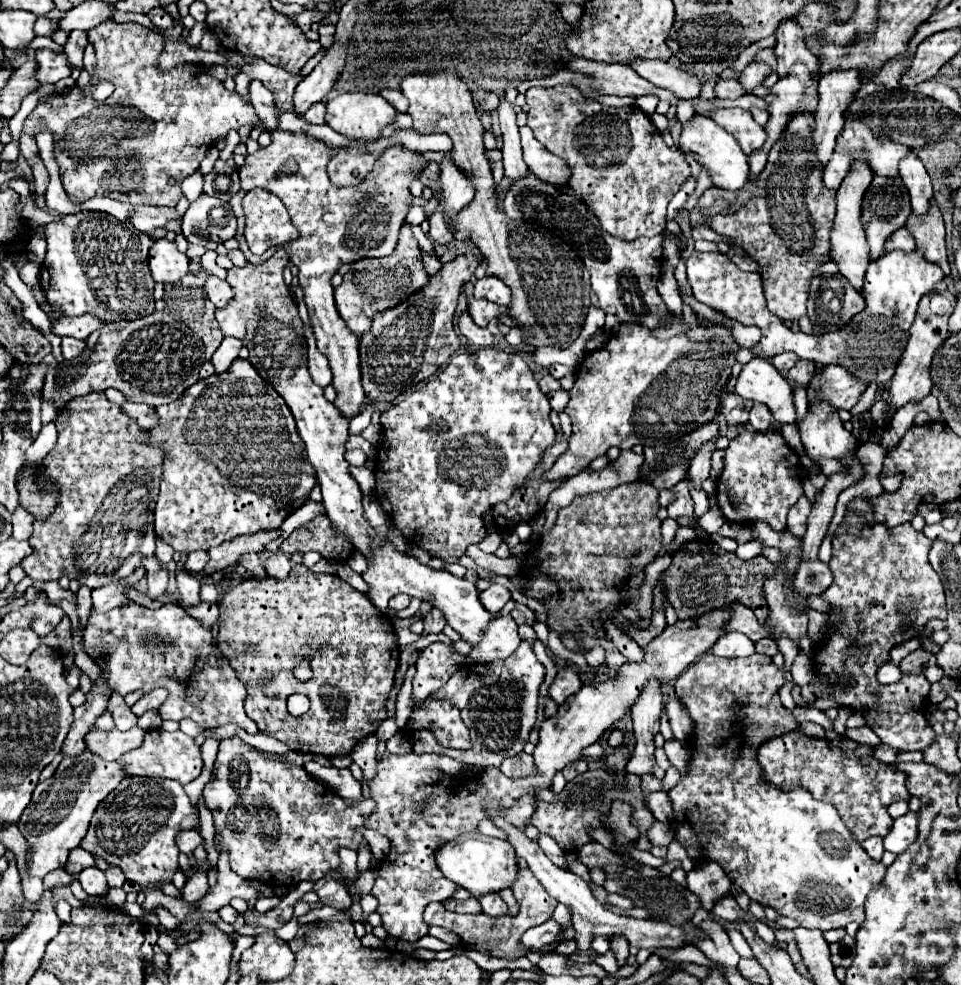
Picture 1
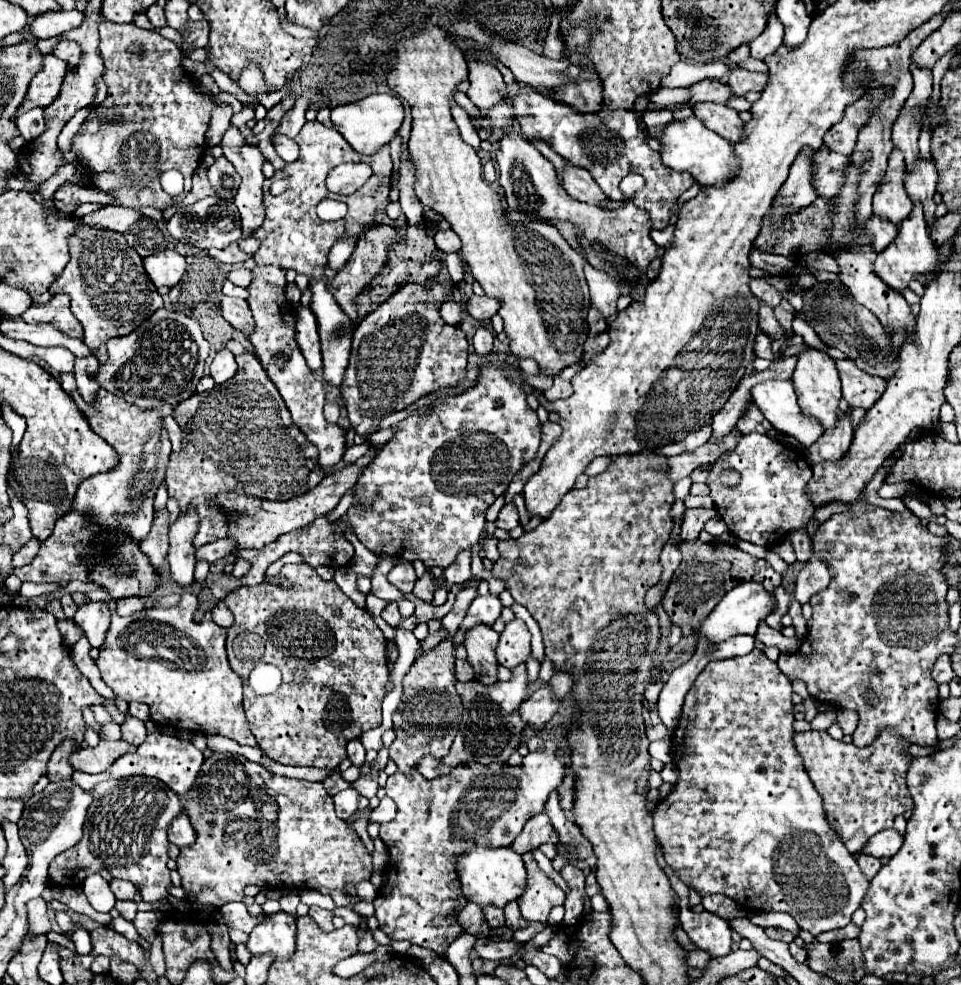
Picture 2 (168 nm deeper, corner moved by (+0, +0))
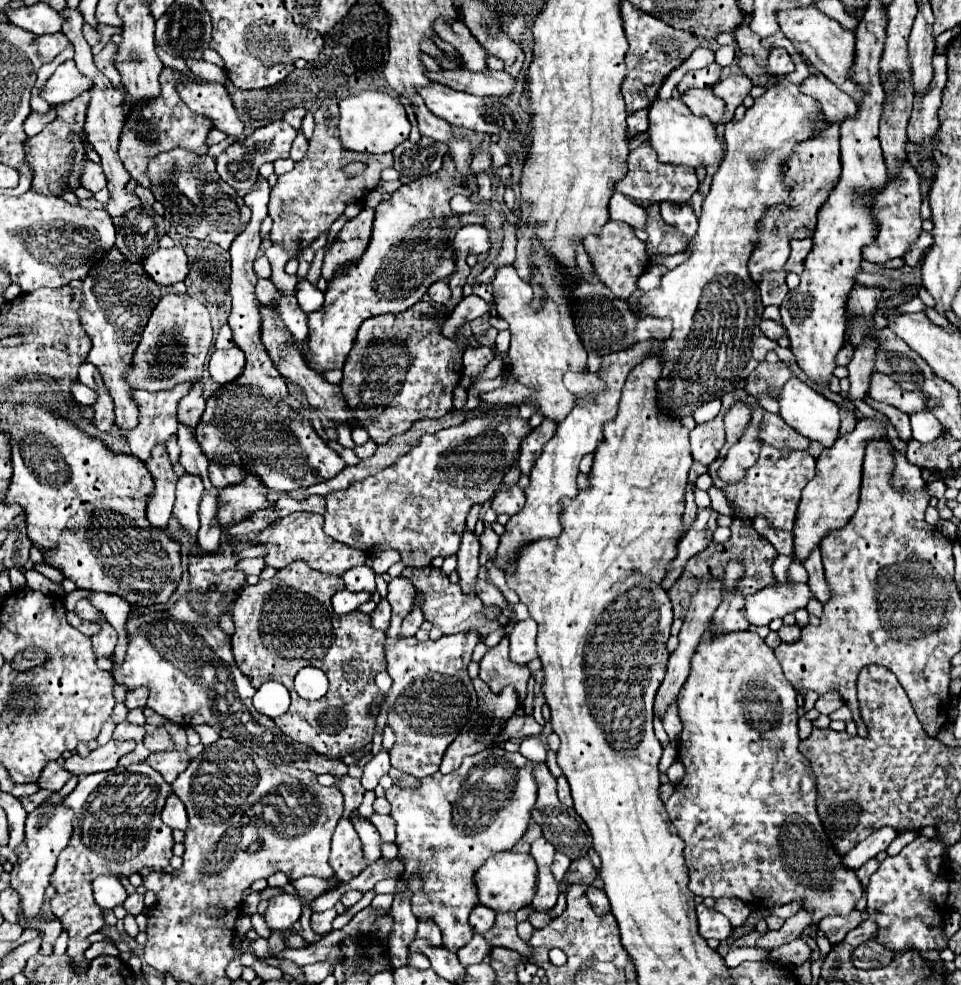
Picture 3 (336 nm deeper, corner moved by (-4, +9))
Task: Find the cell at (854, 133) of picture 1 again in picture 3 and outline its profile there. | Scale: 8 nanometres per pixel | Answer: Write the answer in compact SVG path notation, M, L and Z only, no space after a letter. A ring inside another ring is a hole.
M814 72L810 78L806 78L800 84L800 90L820 102L822 112L830 122L840 124L856 112L856 102L848 98L848 94L844 94L834 82L828 82L828 78L820 72Z

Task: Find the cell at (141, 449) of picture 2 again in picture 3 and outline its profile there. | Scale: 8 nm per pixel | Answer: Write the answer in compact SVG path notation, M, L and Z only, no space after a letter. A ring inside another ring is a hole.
M182 382L180 386L174 386L172 390L162 390L162 392L148 392L148 390L134 390L134 400L140 408L140 424L138 428L130 432L122 432L122 436L128 440L132 454L140 458L142 462L150 458L150 450L156 444L166 442L172 434L178 430L178 402L192 390L194 382Z

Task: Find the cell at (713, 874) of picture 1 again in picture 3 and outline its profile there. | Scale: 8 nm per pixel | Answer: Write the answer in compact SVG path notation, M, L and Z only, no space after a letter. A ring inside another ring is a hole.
M720 898L720 900L716 900L714 908L730 920L732 928L742 926L746 922L746 918L750 916L750 912L752 912L746 902L740 902L740 898Z

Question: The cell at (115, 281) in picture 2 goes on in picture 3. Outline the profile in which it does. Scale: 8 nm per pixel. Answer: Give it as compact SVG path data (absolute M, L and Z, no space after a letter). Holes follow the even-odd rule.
M110 250L104 260L92 266L92 274L84 280L84 310L80 310L82 328L92 340L92 348L88 352L86 362L94 364L108 388L114 410L116 410L116 426L122 430L132 430L138 426L138 406L132 398L132 388L126 382L128 370L132 368L134 350L142 338L142 330L154 310L154 304L160 300L160 286L148 278L142 264L132 264L124 260L118 250Z

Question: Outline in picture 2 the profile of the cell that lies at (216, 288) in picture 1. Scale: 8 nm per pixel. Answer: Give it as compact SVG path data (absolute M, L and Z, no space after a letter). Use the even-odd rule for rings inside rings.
M222 297L222 315L228 319L228 323L242 331L242 333L250 333L254 329L254 321L252 321L252 315L250 315L250 307L244 299L238 299L238 297Z

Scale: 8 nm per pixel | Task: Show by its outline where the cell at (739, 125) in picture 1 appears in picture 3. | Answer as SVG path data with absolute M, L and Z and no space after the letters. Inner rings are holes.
M690 88L680 96L680 100L692 110L694 116L706 116L714 124L720 124L720 118L724 112L724 100L714 96L714 92L710 88L708 90Z

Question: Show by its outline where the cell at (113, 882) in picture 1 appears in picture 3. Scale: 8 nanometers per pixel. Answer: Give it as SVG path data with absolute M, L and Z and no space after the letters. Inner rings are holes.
M130 894L122 906L126 908L128 914L138 916L138 914L144 912L144 896L142 894Z

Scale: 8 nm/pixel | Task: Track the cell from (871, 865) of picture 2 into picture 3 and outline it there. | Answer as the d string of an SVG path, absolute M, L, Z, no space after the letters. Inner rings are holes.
M870 860L870 862L866 862L858 872L856 872L856 876L858 876L858 880L860 880L860 884L862 884L862 888L866 888L868 886L868 880L870 880L870 876L874 874L878 870L878 860Z

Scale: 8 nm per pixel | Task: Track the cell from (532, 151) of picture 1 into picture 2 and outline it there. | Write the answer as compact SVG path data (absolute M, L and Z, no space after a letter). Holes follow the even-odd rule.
M564 165L562 169L562 185L568 191L570 197L584 201L584 203L592 203L592 205L600 205L604 207L604 195L600 191L600 187L596 187L592 175L588 171L584 171L582 167L574 167L574 165Z

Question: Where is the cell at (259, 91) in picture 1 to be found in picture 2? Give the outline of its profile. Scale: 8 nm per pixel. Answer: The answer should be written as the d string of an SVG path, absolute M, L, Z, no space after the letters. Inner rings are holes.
M274 131L274 133L270 135L270 141L272 141L276 153L278 153L286 163L290 163L290 161L294 161L294 159L298 157L298 147L296 147L294 139L290 139L290 137Z

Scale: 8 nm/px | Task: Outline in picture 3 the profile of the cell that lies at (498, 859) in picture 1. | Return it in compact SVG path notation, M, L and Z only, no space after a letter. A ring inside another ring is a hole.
M510 850L496 854L496 858L490 858L484 868L476 872L480 904L492 908L494 912L516 912L524 906L530 906L532 898L536 896L536 874L536 862L530 854L514 854Z

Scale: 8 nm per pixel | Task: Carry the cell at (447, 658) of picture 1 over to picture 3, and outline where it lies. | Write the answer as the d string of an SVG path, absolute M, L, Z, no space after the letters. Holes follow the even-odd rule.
M466 528L460 550L458 550L458 568L456 568L460 574L460 586L464 592L474 592L474 580L480 568L478 552L480 552L480 542L476 534Z

